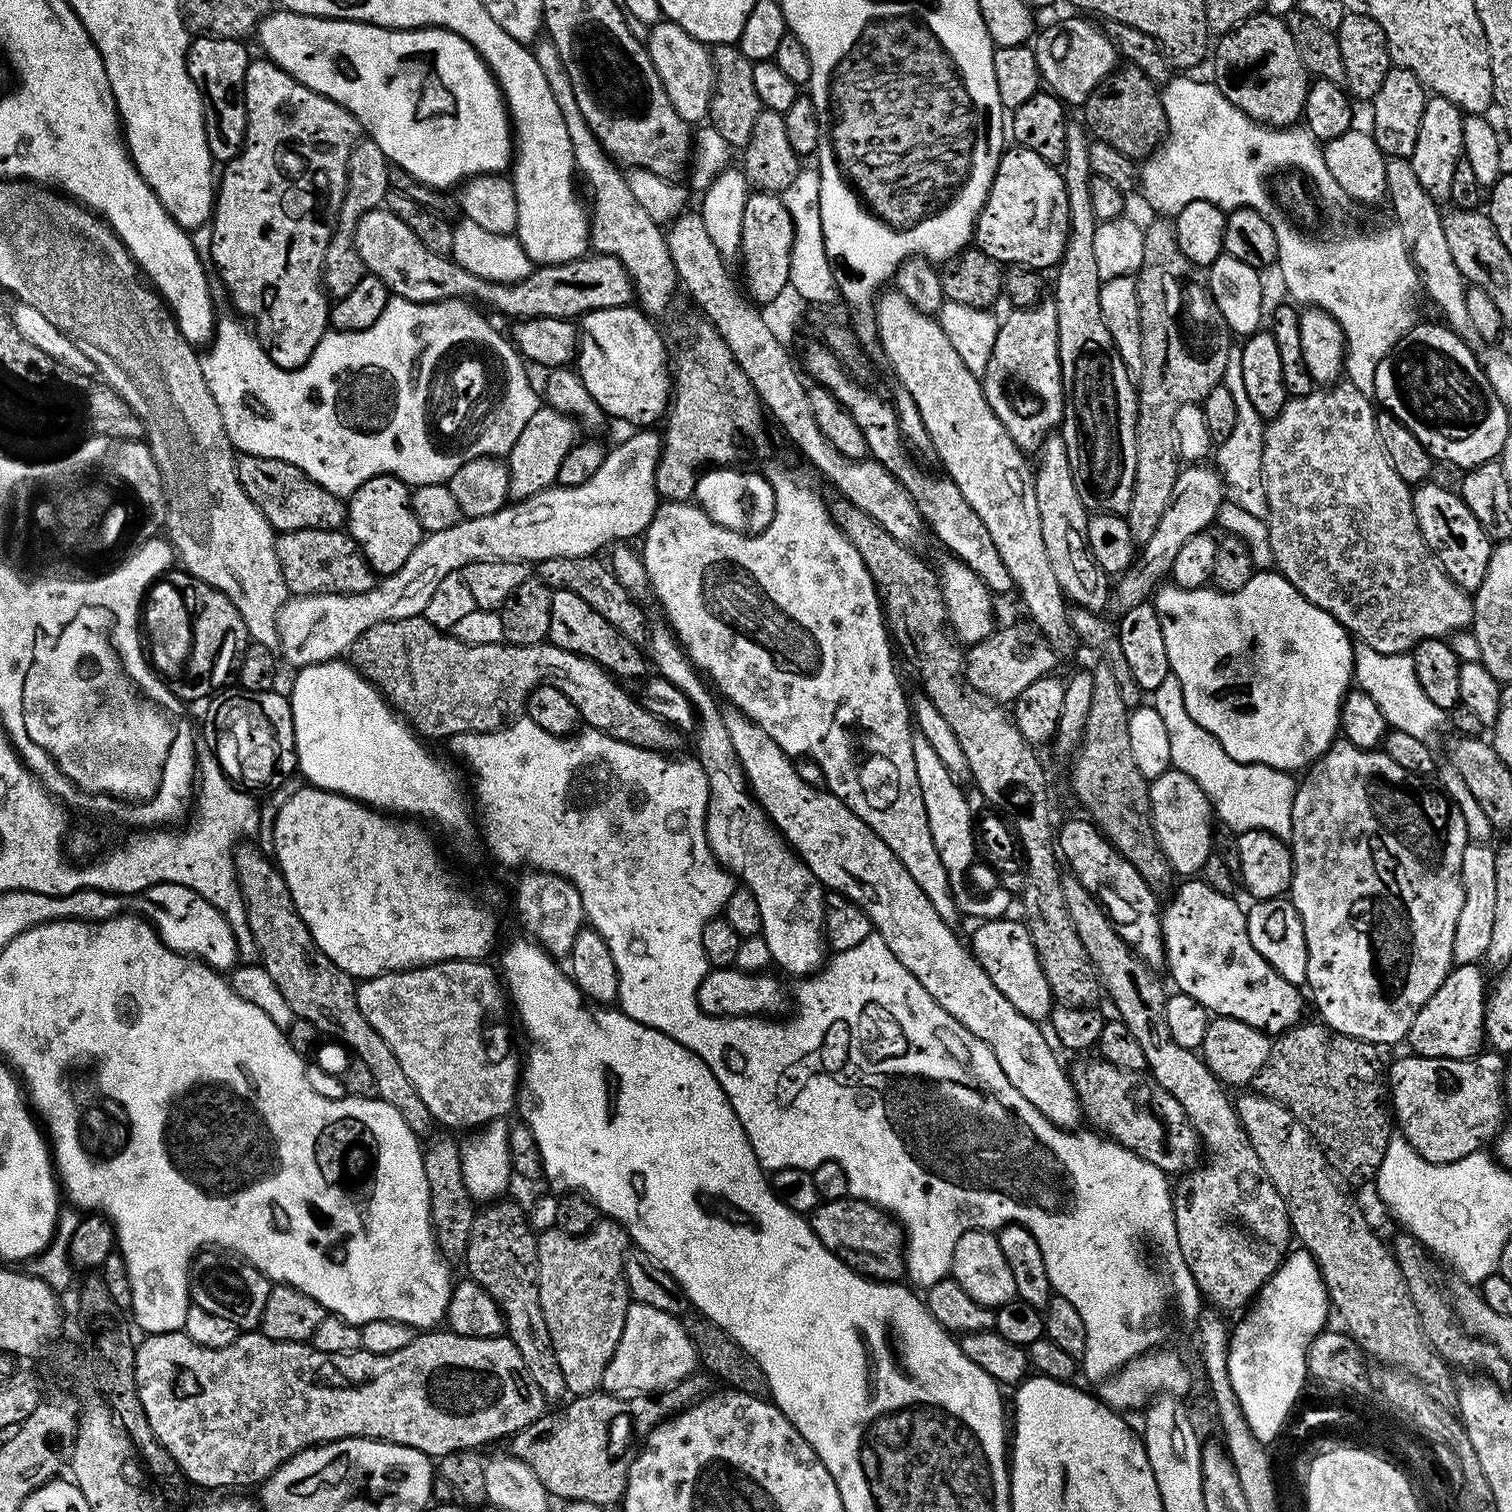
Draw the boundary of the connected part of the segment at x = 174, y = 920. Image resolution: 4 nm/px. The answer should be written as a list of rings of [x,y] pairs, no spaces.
[[[155,884],[135,900],[135,911],[155,928],[160,941],[170,950],[209,964],[221,974],[237,967],[238,949],[232,924],[202,894],[177,884]]]

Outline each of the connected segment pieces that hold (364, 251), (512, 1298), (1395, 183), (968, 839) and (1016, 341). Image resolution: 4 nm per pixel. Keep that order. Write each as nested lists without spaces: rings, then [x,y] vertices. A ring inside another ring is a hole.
[[[381,206],[362,214],[356,223],[356,249],[365,269],[371,275],[382,278],[393,297],[415,304],[435,304],[437,300],[459,300],[481,296],[500,312],[512,318],[530,316],[562,316],[579,318],[585,312],[603,308],[622,308],[634,300],[632,280],[616,256],[585,254],[578,260],[564,264],[546,264],[516,284],[499,284],[491,278],[475,276],[463,265],[448,256],[439,256],[426,246],[398,218],[398,214]]]
[[[506,1199],[485,1203],[477,1211],[462,1264],[468,1267],[470,1279],[494,1298],[504,1316],[506,1335],[518,1346],[518,1354],[522,1354],[522,1362],[526,1362],[526,1370],[538,1382],[545,1401],[563,1401],[568,1392],[566,1378],[562,1378],[562,1366],[554,1358],[554,1342],[550,1342],[550,1330],[546,1330],[546,1318],[542,1318],[542,1302],[538,1298],[537,1233],[530,1230],[525,1209],[523,1212],[514,1201]]]
[[[1389,159],[1386,168],[1387,203],[1392,203],[1392,212],[1396,215],[1395,227],[1400,229],[1400,235],[1410,242],[1412,263],[1416,265],[1419,283],[1428,291],[1428,296],[1440,307],[1443,319],[1449,328],[1465,340],[1472,342],[1477,334],[1472,329],[1470,314],[1466,314],[1466,281],[1464,276],[1454,266],[1454,258],[1450,254],[1450,245],[1446,243],[1446,234],[1442,230],[1442,212],[1437,201],[1422,190],[1417,176],[1414,175],[1411,159]]]
[[[913,731],[912,745],[914,746],[914,770],[918,770],[918,786],[922,790],[922,806],[926,806],[926,814],[930,822],[930,834],[934,838],[934,846],[938,850],[938,858],[942,858],[942,866],[946,866],[946,874],[950,882],[952,897],[956,903],[957,909],[968,916],[980,916],[981,921],[994,920],[1005,915],[1008,903],[1014,900],[1014,896],[1007,892],[1000,885],[1000,880],[996,877],[998,874],[995,867],[989,866],[978,855],[978,836],[973,830],[972,833],[972,816],[974,810],[968,804],[968,797],[965,789],[960,789],[961,785],[956,781],[946,766],[942,763],[942,758],[938,758],[938,753],[934,751],[934,746],[922,738],[922,734]]]
[[[1044,298],[1033,308],[1018,308],[1009,313],[1008,317],[1000,320],[1000,329],[994,338],[994,350],[990,354],[990,362],[986,362],[982,377],[984,397],[1010,438],[1023,453],[1032,454],[1049,433],[1061,427],[1064,419],[1064,379],[1060,377],[1056,306],[1051,299]]]

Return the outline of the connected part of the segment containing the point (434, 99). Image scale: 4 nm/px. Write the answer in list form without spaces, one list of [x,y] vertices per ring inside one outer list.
[[[272,10],[260,21],[259,36],[260,44],[264,47],[263,55],[267,59],[286,70],[286,74],[290,74],[302,86],[338,102],[347,112],[354,114],[361,129],[379,146],[385,158],[395,167],[406,170],[406,174],[416,179],[417,185],[448,190],[451,184],[459,185],[474,176],[503,173],[513,163],[514,133],[500,86],[493,78],[487,62],[476,53],[474,46],[470,46],[470,42],[458,34],[448,32],[445,28],[380,28],[377,24],[365,24],[359,20],[328,20],[325,16],[303,16],[287,10]]]

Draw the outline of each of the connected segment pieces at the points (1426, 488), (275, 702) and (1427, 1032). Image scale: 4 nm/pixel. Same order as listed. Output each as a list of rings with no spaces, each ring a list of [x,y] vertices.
[[[1425,482],[1413,491],[1412,505],[1418,522],[1418,530],[1446,570],[1448,577],[1465,592],[1475,593],[1486,578],[1486,566],[1492,557],[1493,541],[1482,530],[1478,518],[1470,514],[1470,506],[1460,497],[1459,491],[1443,488],[1440,484]]]
[[[277,690],[244,692],[220,704],[213,714],[216,723],[216,759],[229,780],[245,790],[276,788],[297,771],[296,739],[289,697]]]
[[[1479,963],[1456,964],[1442,982],[1442,986],[1438,986],[1438,990],[1434,990],[1434,994],[1424,1003],[1422,1010],[1418,1010],[1418,1018],[1414,1018],[1414,1026],[1410,1026],[1406,1037],[1406,1044],[1412,1047],[1409,1049],[1415,1055],[1467,1060],[1481,1051],[1485,1043],[1486,980],[1484,984],[1480,967]]]

